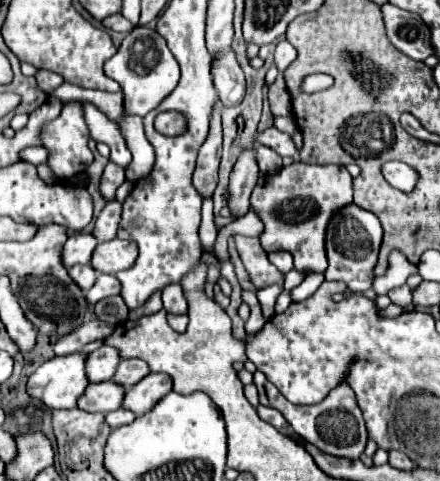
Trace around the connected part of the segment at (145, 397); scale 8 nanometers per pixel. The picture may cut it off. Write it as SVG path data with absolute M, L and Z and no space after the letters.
M149 374L141 382L137 382L135 386L125 390L123 408L141 416L141 414L149 412L157 404L159 398L163 398L167 392L171 392L171 388L173 388L173 382L167 374Z

